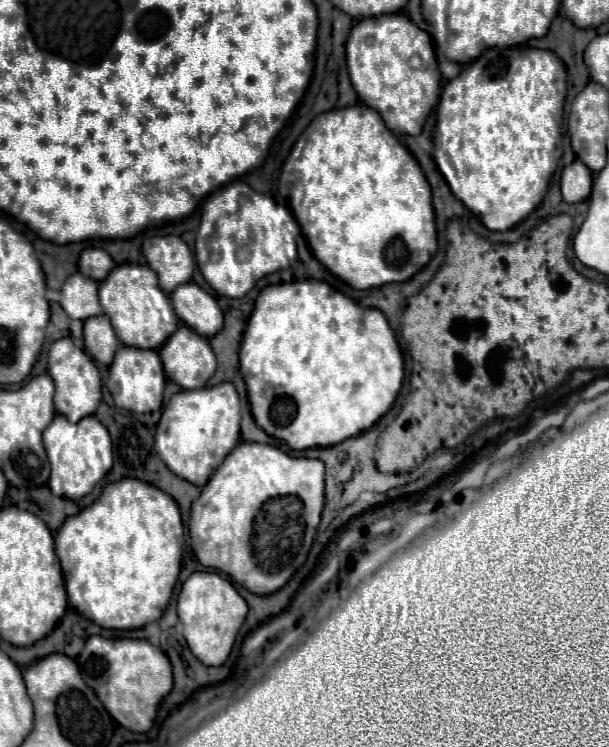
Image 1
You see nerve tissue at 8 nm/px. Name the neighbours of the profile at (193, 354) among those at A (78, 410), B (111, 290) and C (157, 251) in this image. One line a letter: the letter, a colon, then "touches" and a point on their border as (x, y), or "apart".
A: apart
B: touches (169, 337)
C: apart

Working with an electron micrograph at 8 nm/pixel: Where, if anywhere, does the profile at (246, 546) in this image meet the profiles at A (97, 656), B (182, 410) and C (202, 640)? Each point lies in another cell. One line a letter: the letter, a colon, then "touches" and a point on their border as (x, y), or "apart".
A: apart
B: touches (220, 464)
C: touches (222, 574)

